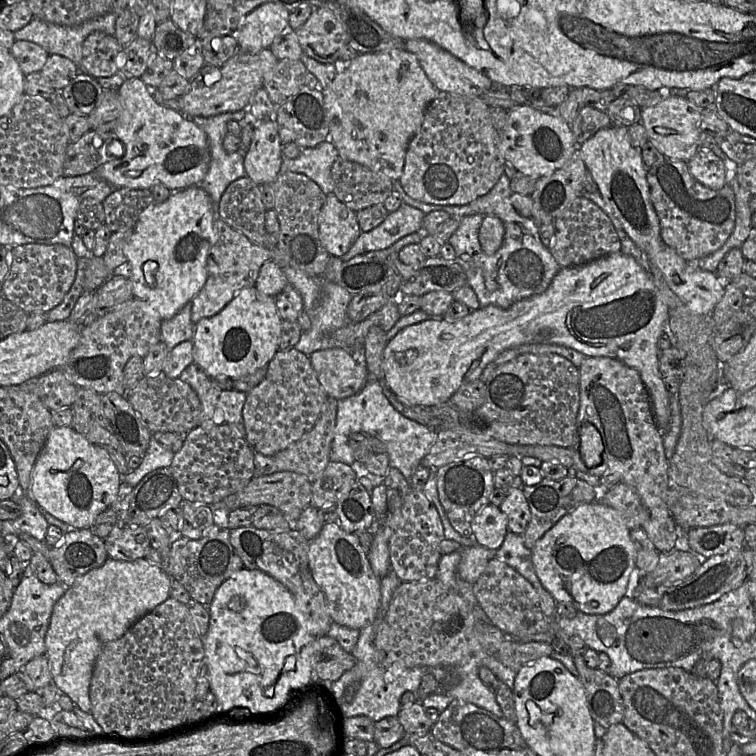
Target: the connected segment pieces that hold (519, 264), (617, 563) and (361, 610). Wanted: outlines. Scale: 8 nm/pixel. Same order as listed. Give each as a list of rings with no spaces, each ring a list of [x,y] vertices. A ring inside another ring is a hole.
[[[510,186],[503,206],[493,208],[494,216],[502,220],[505,235],[500,249],[492,255],[486,254],[479,241],[479,230],[484,219],[482,214],[460,218],[460,224],[448,242],[456,252],[455,261],[464,269],[467,283],[474,290],[480,307],[494,305],[509,308],[515,302],[544,292],[561,269],[549,249],[540,238],[539,225],[533,218],[520,215],[513,207]]]
[[[598,500],[577,506],[531,549],[541,584],[557,603],[571,604],[585,614],[611,612],[626,595],[631,574],[637,569],[630,532],[621,514]]]
[[[335,522],[324,524],[320,533],[310,541],[308,563],[316,584],[326,597],[328,613],[333,623],[361,630],[374,621],[381,602],[380,578],[373,572],[367,552],[362,548],[357,535],[345,532]]]

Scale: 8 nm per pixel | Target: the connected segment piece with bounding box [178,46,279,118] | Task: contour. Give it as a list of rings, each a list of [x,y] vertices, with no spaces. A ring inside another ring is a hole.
[[[240,46],[238,51],[222,65],[204,65],[190,80],[187,92],[178,98],[180,111],[187,117],[210,117],[243,109],[254,93],[263,86],[264,76],[277,63],[270,48],[251,54]]]

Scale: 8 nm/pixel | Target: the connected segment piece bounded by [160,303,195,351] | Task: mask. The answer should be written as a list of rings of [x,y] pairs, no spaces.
[[[188,303],[171,319],[162,320],[161,341],[170,351],[181,342],[192,341],[194,327],[191,320],[191,303]]]

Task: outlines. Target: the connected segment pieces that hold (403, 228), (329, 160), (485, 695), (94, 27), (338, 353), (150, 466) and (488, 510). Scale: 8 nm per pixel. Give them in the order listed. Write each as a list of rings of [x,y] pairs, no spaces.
[[[402,202],[399,209],[390,212],[379,226],[361,232],[350,250],[340,258],[348,261],[357,255],[390,247],[401,238],[421,230],[425,215],[420,209]]]
[[[328,140],[312,148],[302,148],[296,158],[283,158],[280,173],[301,173],[316,182],[327,195],[334,192],[332,166],[339,152]]]
[[[469,660],[466,663],[454,667],[459,680],[446,692],[451,699],[462,700],[485,709],[497,717],[503,717],[502,710],[496,701],[495,692],[491,691],[481,681],[478,675],[480,662]]]
[[[113,11],[78,26],[61,26],[34,17],[22,29],[14,32],[14,37],[15,40],[38,44],[49,55],[66,57],[79,67],[84,40],[96,31],[114,35],[116,20],[117,16]]]
[[[332,348],[316,351],[309,356],[309,359],[324,391],[328,397],[336,400],[357,394],[369,379],[369,373],[363,361],[363,352],[361,357],[359,352],[354,354],[343,348]]]
[[[151,433],[149,446],[143,455],[141,464],[137,469],[121,475],[122,481],[135,487],[148,473],[170,467],[174,455],[175,453],[171,449],[165,448],[157,442]]]
[[[488,504],[484,506],[472,521],[473,539],[476,544],[490,551],[498,550],[507,534],[507,516],[500,508]]]

